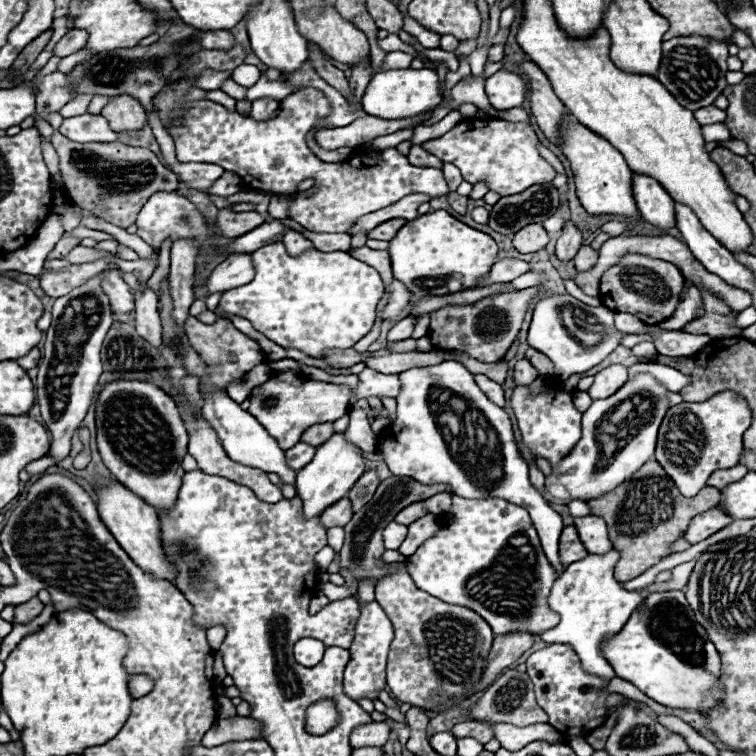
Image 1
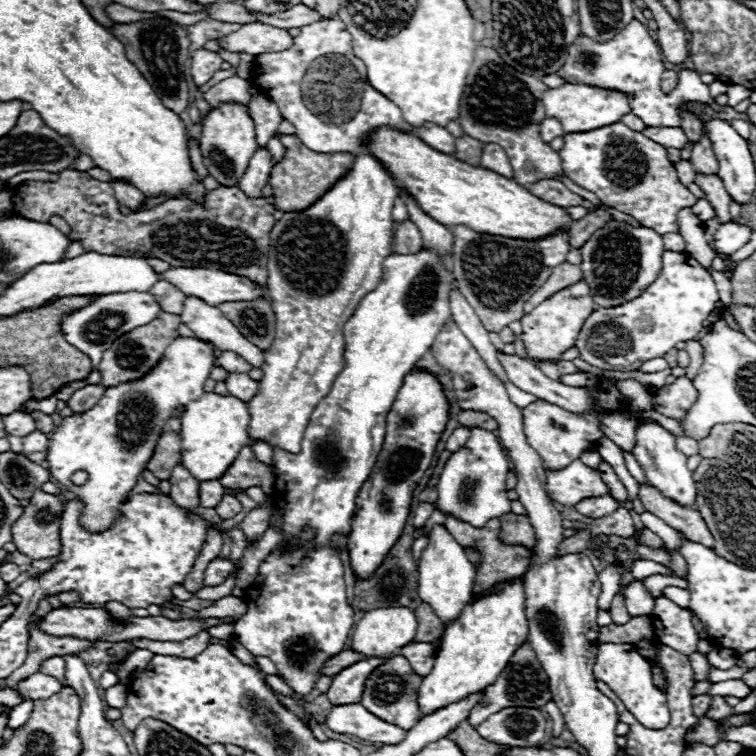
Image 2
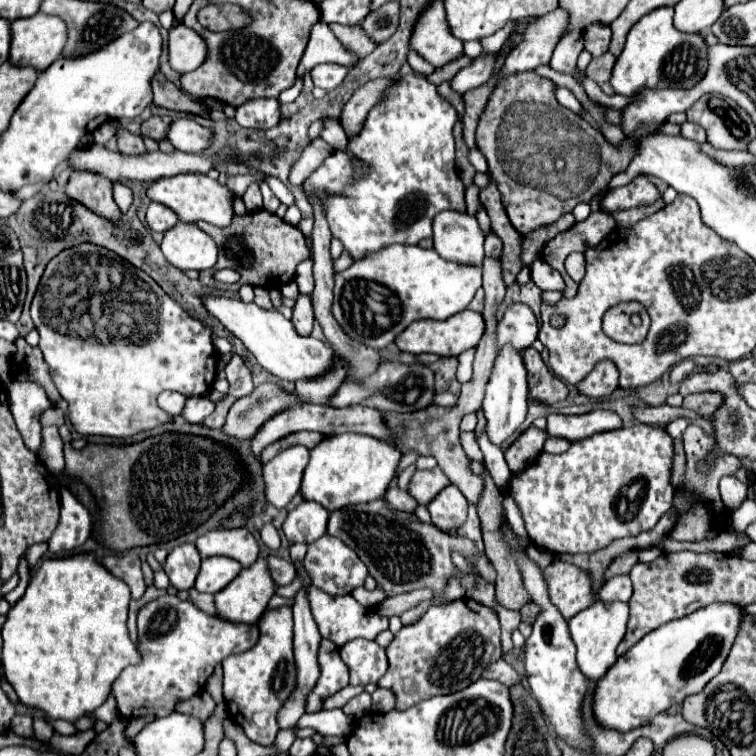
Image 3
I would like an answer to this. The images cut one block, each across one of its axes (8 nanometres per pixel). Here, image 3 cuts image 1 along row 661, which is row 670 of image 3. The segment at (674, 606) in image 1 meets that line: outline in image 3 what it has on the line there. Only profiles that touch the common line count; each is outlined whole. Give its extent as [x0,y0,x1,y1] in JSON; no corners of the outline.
[592,604,742,732]

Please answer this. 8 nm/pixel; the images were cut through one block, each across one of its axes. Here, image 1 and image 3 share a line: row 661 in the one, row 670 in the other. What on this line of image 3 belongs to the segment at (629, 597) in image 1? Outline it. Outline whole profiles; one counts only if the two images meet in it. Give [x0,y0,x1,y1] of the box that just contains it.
[568,600,628,680]

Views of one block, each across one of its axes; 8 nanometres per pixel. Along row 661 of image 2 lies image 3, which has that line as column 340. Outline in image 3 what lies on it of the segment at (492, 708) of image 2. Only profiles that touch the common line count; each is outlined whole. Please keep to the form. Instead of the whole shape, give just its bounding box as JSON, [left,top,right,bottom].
[328,500,482,596]

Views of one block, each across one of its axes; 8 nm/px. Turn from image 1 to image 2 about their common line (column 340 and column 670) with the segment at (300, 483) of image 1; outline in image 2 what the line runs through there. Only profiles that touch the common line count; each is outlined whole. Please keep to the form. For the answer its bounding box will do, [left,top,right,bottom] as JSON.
[632,424,696,506]

